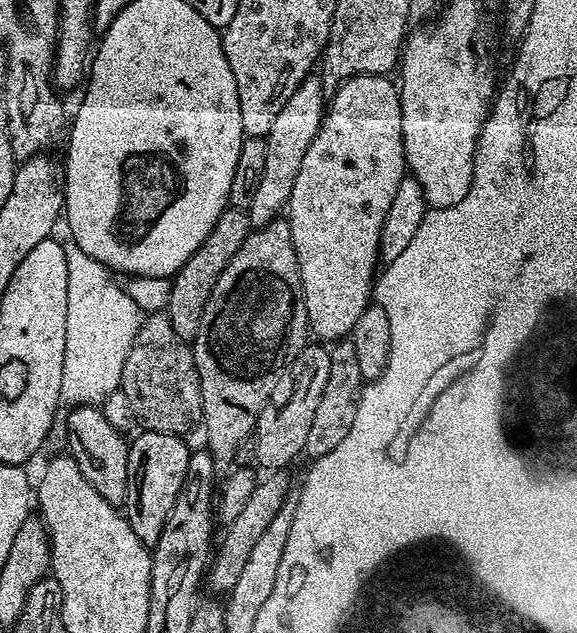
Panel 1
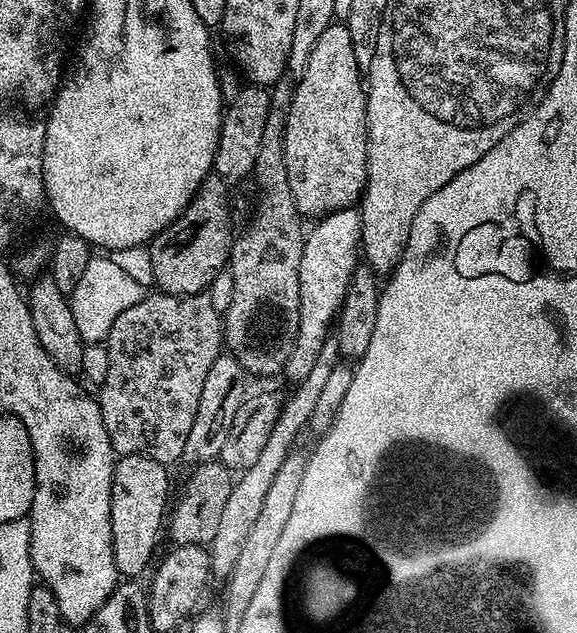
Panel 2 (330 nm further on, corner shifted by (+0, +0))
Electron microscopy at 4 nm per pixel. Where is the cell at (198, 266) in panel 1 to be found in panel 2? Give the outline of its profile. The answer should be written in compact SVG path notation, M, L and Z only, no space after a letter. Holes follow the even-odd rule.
M209 174L177 220L162 229L147 245L150 261L153 262L154 284L159 291L171 296L198 296L207 293L208 287L219 278L220 271L229 267L234 231L232 232L232 204L228 201L228 192L230 185L222 177Z

